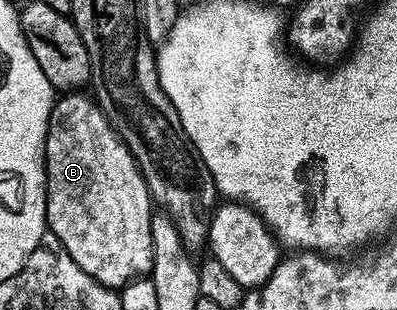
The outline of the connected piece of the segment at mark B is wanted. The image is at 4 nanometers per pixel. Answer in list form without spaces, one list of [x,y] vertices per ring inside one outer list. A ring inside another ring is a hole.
[[[66,93],[61,96],[58,104],[54,103],[50,108],[50,124],[46,134],[46,226],[49,234],[55,235],[68,249],[72,261],[88,273],[96,281],[100,281],[106,287],[121,289],[133,279],[141,279],[149,276],[152,269],[152,229],[150,217],[152,214],[152,200],[150,190],[144,181],[144,177],[138,172],[138,163],[132,157],[132,153],[123,145],[121,137],[112,129],[112,125],[106,119],[106,114],[98,108],[97,102],[86,93]]]

